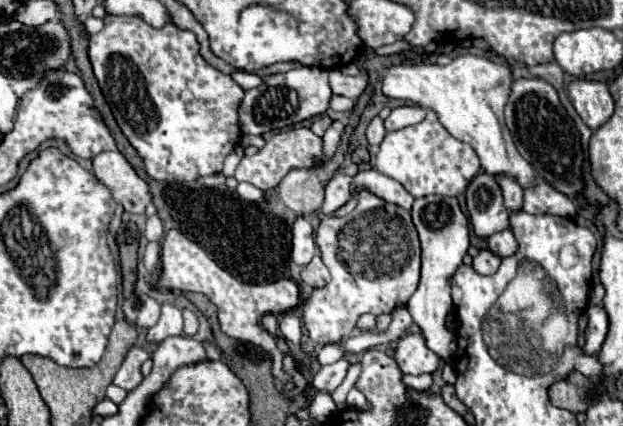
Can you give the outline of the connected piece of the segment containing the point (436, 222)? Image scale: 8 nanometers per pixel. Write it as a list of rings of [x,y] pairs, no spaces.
[[[448,196],[416,198],[410,214],[412,214],[412,222],[418,230],[420,246],[422,246],[422,278],[420,278],[418,290],[410,298],[410,306],[406,304],[406,308],[412,314],[412,320],[420,326],[428,348],[434,350],[444,362],[454,364],[456,338],[444,328],[444,322],[446,322],[446,314],[452,308],[450,280],[456,268],[462,264],[462,258],[466,256],[468,246],[470,246],[468,220],[460,210],[458,200],[448,198]]]

